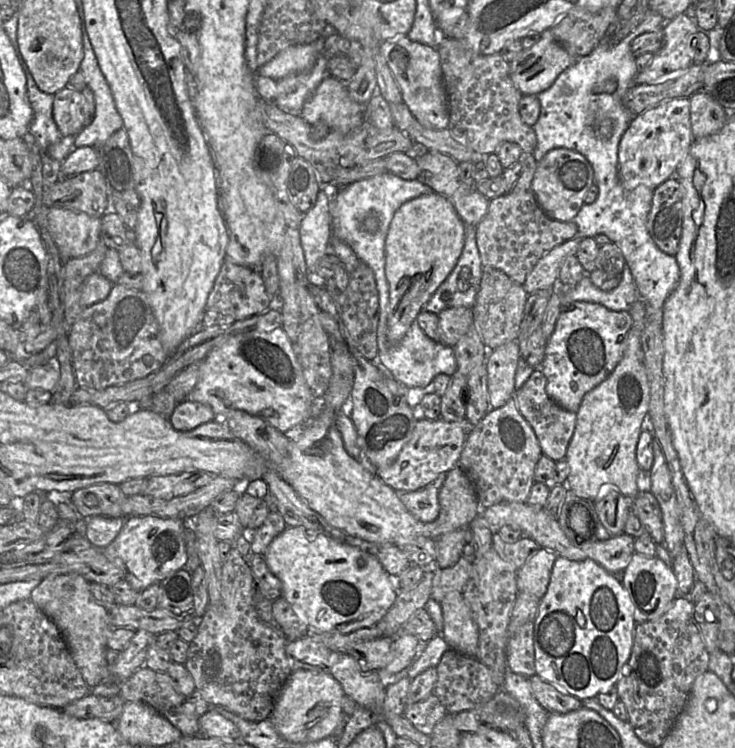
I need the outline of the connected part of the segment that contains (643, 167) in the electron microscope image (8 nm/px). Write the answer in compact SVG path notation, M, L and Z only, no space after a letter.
M690 97L667 100L634 116L622 135L618 148L618 173L622 186L627 190L639 185L657 188L675 176L693 141Z

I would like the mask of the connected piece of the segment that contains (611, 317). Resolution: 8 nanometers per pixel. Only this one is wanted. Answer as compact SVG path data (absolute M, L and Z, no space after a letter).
M578 300L563 307L555 328L547 339L545 356L540 367L547 380L548 396L563 409L576 413L584 395L603 382L622 359L631 325L629 311L612 311L596 302Z

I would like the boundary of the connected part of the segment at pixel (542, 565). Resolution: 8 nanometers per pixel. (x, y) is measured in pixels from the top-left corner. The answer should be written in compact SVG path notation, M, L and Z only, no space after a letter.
M540 547L516 571L518 593L529 593L541 599L550 581L551 571L557 554Z

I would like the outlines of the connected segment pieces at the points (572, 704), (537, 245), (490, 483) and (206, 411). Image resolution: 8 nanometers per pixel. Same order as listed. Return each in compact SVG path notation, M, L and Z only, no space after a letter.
M538 675L529 677L534 697L550 713L567 713L583 707L581 700L544 681Z
M523 153L520 160L522 172L513 188L489 200L488 211L476 225L476 243L483 267L503 271L513 281L523 284L535 264L553 247L577 235L577 225L549 217L538 204L532 190L532 180L537 169L533 153Z
M514 396L500 408L490 408L480 422L469 428L459 459L474 486L482 509L500 502L526 502L534 481L534 469L542 455L531 425L521 415Z
M186 399L178 404L168 420L178 431L191 431L213 421L216 415L210 405Z

